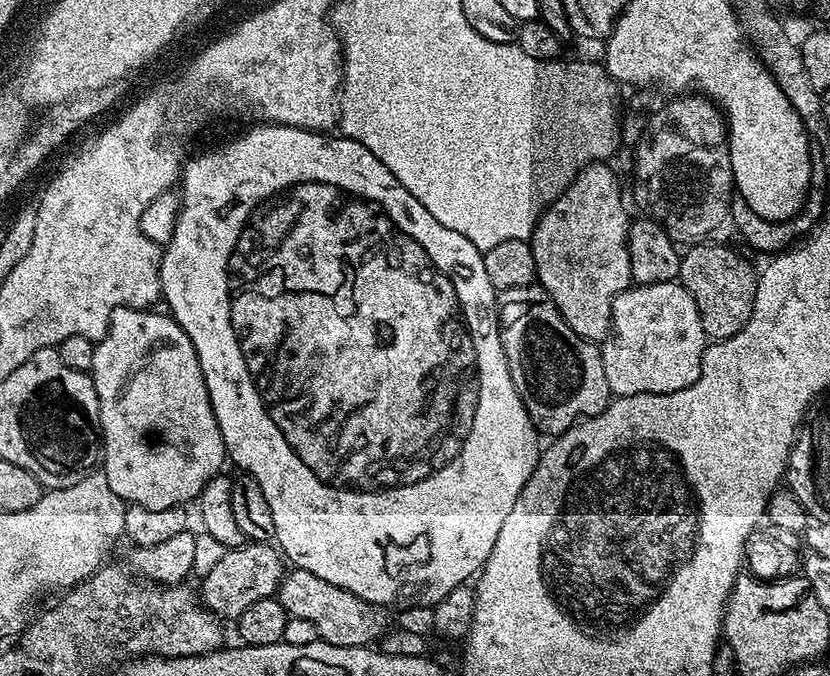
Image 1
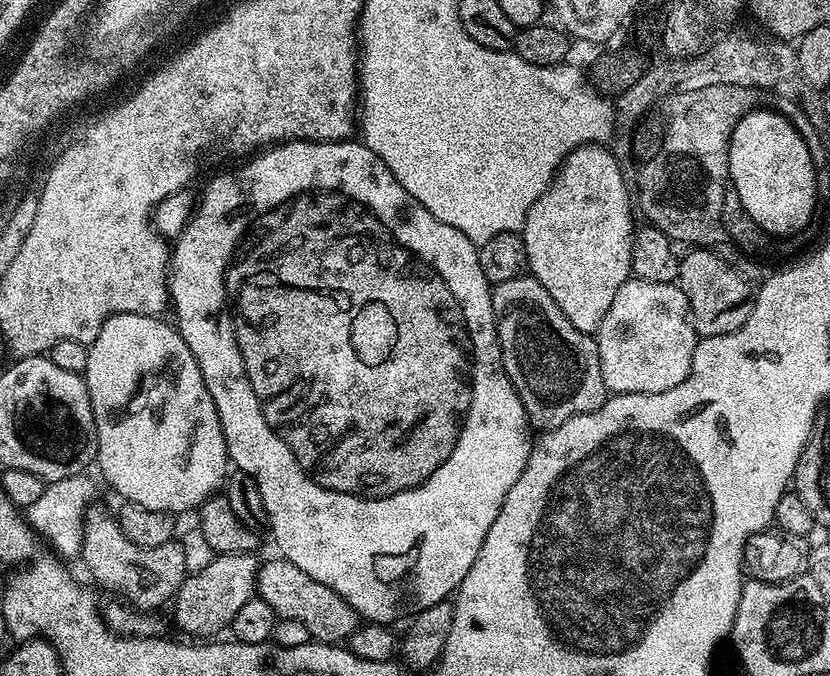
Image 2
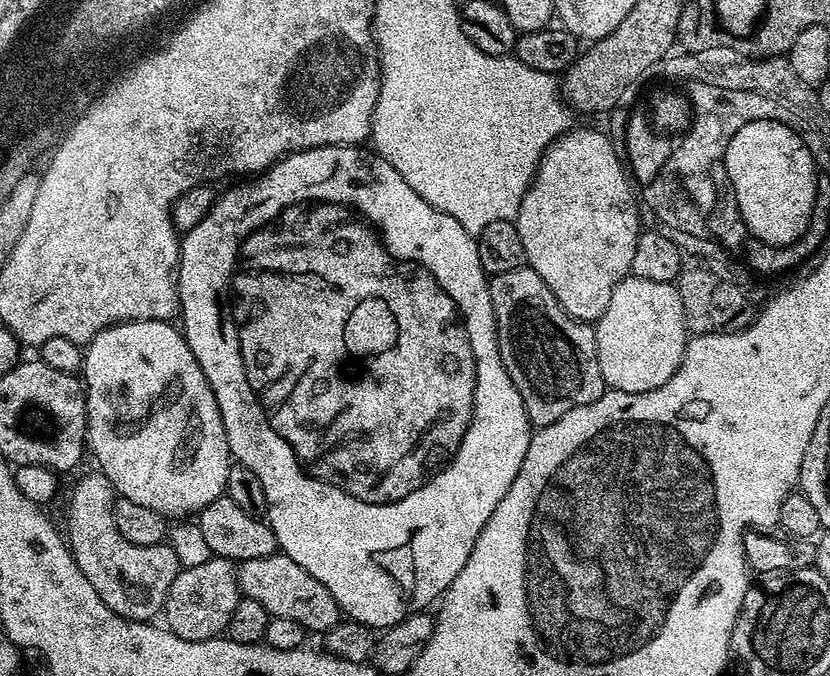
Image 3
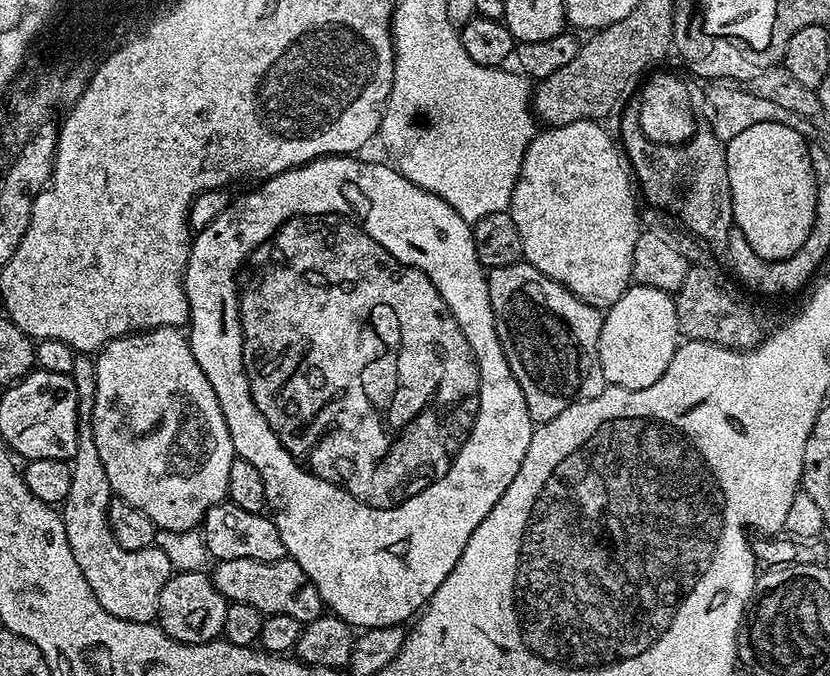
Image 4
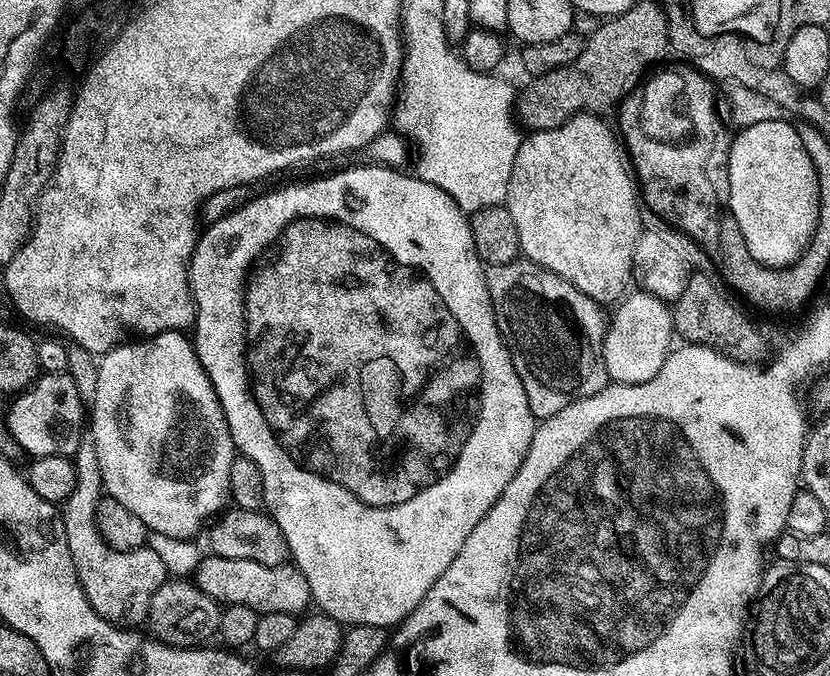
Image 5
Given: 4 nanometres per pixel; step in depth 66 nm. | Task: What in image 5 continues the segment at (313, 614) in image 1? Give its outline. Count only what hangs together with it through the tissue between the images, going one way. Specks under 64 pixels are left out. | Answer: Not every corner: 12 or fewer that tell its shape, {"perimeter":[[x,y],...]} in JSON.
{"perimeter":[[208,554],[194,582],[217,604],[299,617],[313,603],[292,562]]}

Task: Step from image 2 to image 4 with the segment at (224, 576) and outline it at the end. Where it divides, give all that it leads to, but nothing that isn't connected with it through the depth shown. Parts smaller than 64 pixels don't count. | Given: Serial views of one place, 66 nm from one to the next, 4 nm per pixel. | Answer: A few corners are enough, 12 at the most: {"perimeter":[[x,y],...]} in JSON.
{"perimeter":[[207,571],[176,572],[156,620],[178,642],[223,633],[229,603]]}

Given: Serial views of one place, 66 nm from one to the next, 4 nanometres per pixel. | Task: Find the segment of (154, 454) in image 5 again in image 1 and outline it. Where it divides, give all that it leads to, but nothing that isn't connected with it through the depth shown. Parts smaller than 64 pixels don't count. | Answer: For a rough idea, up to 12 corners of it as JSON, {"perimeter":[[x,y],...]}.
{"perimeter":[[113,308],[90,375],[128,504],[195,501],[226,453],[171,315]]}

